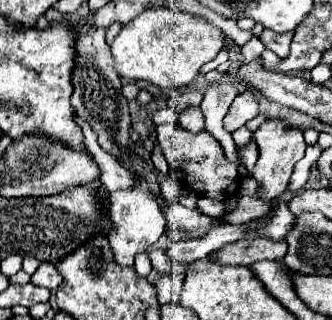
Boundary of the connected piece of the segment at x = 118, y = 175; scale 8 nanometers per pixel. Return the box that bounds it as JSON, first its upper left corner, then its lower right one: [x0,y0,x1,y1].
[75,114,135,192]

